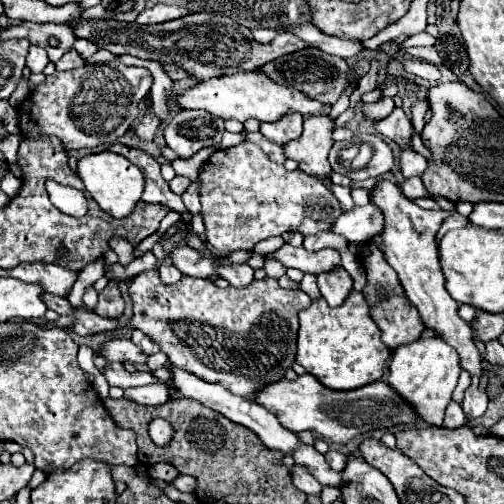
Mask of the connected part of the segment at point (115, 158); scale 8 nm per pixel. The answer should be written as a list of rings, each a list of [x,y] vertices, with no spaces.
[[[112,151],[92,153],[92,155],[78,159],[78,177],[84,181],[86,191],[100,205],[100,209],[116,219],[128,217],[132,213],[132,209],[140,201],[140,195],[144,189],[142,171],[132,161],[128,161],[124,155],[118,155]]]

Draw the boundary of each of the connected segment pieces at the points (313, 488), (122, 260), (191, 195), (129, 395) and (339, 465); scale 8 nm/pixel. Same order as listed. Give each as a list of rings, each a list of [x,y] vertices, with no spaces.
[[[294,465],[294,467],[292,467],[292,479],[294,479],[294,485],[296,485],[300,491],[304,491],[306,495],[320,495],[322,485],[320,485],[304,467]]]
[[[114,237],[114,239],[110,241],[110,247],[114,247],[120,265],[128,265],[128,263],[132,263],[132,261],[136,259],[136,257],[134,257],[134,247],[132,247],[126,239],[122,239],[122,237]]]
[[[192,181],[190,187],[182,193],[182,201],[186,205],[186,209],[194,215],[200,211],[200,181]]]
[[[146,385],[146,387],[130,387],[124,391],[126,399],[132,399],[140,405],[162,405],[170,399],[166,385]]]
[[[330,449],[326,455],[326,461],[328,461],[328,465],[334,469],[334,471],[342,471],[344,469],[344,463],[346,463],[346,457],[342,455],[342,453],[338,453],[338,451],[334,451],[334,449]]]

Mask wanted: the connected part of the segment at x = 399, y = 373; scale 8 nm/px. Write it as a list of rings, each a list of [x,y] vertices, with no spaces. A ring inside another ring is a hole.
[[[428,337],[428,339],[416,339],[412,345],[402,345],[400,349],[392,351],[390,363],[388,363],[388,375],[386,381],[418,411],[424,423],[440,427],[444,423],[444,411],[446,405],[452,399],[452,391],[460,377],[460,357],[452,347],[440,337]]]

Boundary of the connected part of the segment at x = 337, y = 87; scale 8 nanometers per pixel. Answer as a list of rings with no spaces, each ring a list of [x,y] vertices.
[[[300,49],[296,53],[290,53],[286,57],[280,57],[272,63],[266,63],[262,69],[262,73],[266,73],[272,81],[280,83],[280,85],[286,85],[286,87],[294,87],[322,103],[336,103],[340,99],[340,95],[354,87],[354,75],[352,75],[352,67],[346,63],[346,59],[342,57],[336,57],[336,55],[328,55],[328,53],[322,53],[322,51],[316,51],[316,49]]]

